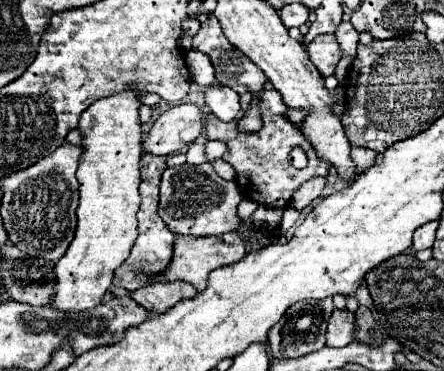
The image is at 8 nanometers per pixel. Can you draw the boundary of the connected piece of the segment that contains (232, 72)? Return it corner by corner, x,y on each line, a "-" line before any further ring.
210,16
210,22
202,24
198,34
194,36
194,50
208,54
214,70
216,80
222,86
228,86
242,92
260,92
264,88
266,76
264,72
248,60
238,48
234,48
226,36
222,34
222,28
214,16

